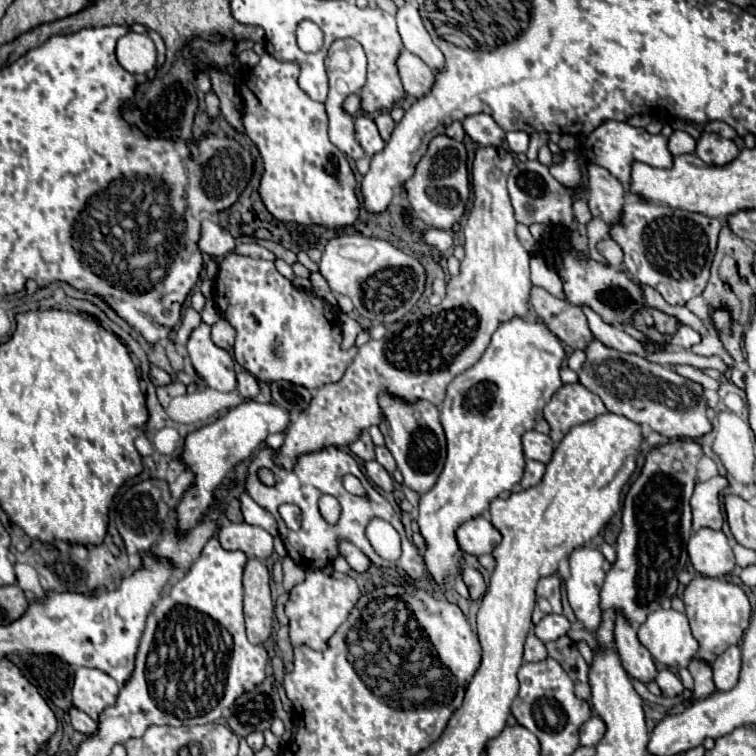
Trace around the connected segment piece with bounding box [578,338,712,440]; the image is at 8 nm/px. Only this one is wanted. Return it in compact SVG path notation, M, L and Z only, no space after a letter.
M596 338L586 348L586 354L588 358L578 374L580 382L594 392L610 412L622 414L638 424L646 424L670 440L676 436L700 438L712 430L700 384L678 376L670 368L652 364L642 356L608 348Z

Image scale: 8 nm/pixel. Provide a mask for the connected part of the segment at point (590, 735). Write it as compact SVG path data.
M592 716L588 722L584 722L584 726L580 728L580 746L596 746L602 736L604 736L606 728L604 722L598 716Z

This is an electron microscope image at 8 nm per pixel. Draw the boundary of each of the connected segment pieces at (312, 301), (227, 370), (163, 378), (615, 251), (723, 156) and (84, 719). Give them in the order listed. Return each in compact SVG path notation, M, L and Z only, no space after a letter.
M228 254L214 280L214 302L222 316L234 326L234 358L258 382L292 382L308 390L318 390L342 378L352 362L342 352L342 328L334 314L326 314L320 298L312 298L292 286L276 272L272 262Z
M202 322L198 328L192 330L186 350L194 370L204 378L210 388L218 392L230 392L236 388L234 360L226 350L218 348L212 342L208 324Z
M152 368L150 370L150 380L154 382L154 386L168 386L168 384L172 384L172 376L168 372L164 372L162 368Z
M612 238L600 240L600 242L598 242L598 252L600 252L614 268L620 268L620 266L622 266L622 252L620 252L620 246L618 246Z
M702 132L698 144L696 144L696 156L704 160L706 164L724 166L732 162L738 156L738 148L732 140L722 138L712 132Z
M76 706L70 708L70 718L72 718L72 726L82 734L88 734L88 732L92 732L92 728L96 728L94 720L88 714L84 714L82 710L78 710Z

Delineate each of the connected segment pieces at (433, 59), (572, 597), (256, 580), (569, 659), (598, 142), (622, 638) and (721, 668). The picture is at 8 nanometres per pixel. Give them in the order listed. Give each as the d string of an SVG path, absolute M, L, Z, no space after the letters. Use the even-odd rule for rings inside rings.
M410 2L404 4L404 8L398 8L396 12L396 22L398 22L398 32L402 36L404 46L420 56L432 70L440 70L444 66L444 56L442 52L432 44L422 18L418 14L418 8L412 6Z
M582 546L570 554L570 578L566 580L568 602L588 630L600 626L600 584L610 562L596 548Z
M248 558L244 568L244 618L248 640L264 644L272 632L274 602L270 596L270 572L258 558Z
M560 636L554 642L546 642L548 656L560 662L560 666L566 670L570 680L574 682L574 692L582 700L590 700L590 684L588 684L588 664L578 652L576 642L572 642L568 636Z
M604 120L586 140L582 146L582 152L586 158L596 162L598 166L604 166L610 170L612 176L616 176L622 184L630 182L630 166L634 160L658 166L658 168L670 168L672 166L672 154L666 148L668 138L662 134L650 134L644 128L634 128L628 122L616 122L616 120Z
M618 616L614 628L614 644L620 654L622 666L632 680L640 680L642 684L654 682L658 670L654 666L652 654L640 644L636 636L636 626L626 624L624 618Z
M732 646L724 654L720 654L712 664L716 688L722 692L732 690L738 684L740 668L742 668L742 652L738 646Z

